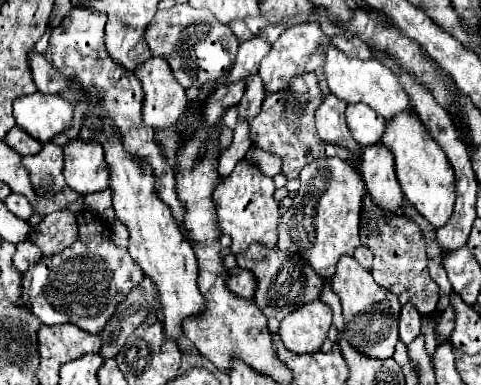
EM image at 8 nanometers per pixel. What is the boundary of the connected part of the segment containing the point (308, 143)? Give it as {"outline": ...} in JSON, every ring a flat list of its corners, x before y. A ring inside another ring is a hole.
{"outline":[[315,73,299,75,299,77,291,79,289,87,285,87,281,93,267,93,265,101,261,105,261,113,249,121,251,141,253,143,263,143,265,151,275,153,275,155,281,157,281,161,283,161,283,175,287,179,297,179,299,171,305,165,309,165,309,163,313,163,317,159,325,159,325,157,339,157,343,161,349,159,349,155,347,155,347,151,343,151,343,147,327,147,327,143,319,143,319,135,315,135,315,127,311,125,311,121,301,121,303,113,299,113,297,127,293,123,293,105,295,105,295,99,307,103,313,97,309,97,309,95,301,97,301,93,321,93,317,81,311,81,313,77,315,77]]}

